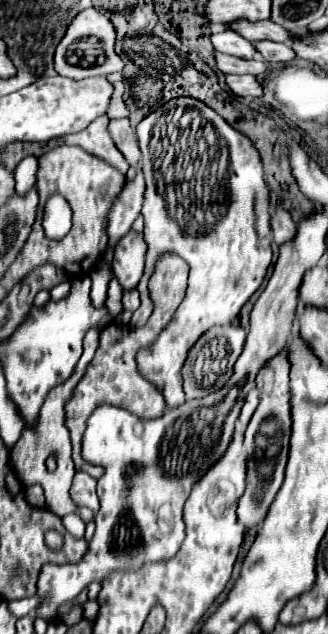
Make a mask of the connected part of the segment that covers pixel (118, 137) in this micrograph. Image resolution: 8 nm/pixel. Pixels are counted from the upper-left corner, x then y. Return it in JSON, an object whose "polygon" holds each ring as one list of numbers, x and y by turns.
{"polygon":[[126,118,124,120,112,120,110,122,110,134,112,134,112,140,116,142,116,148,124,154,128,164,138,170,140,162,142,162,142,154,138,148,136,132,132,130,130,122]]}

